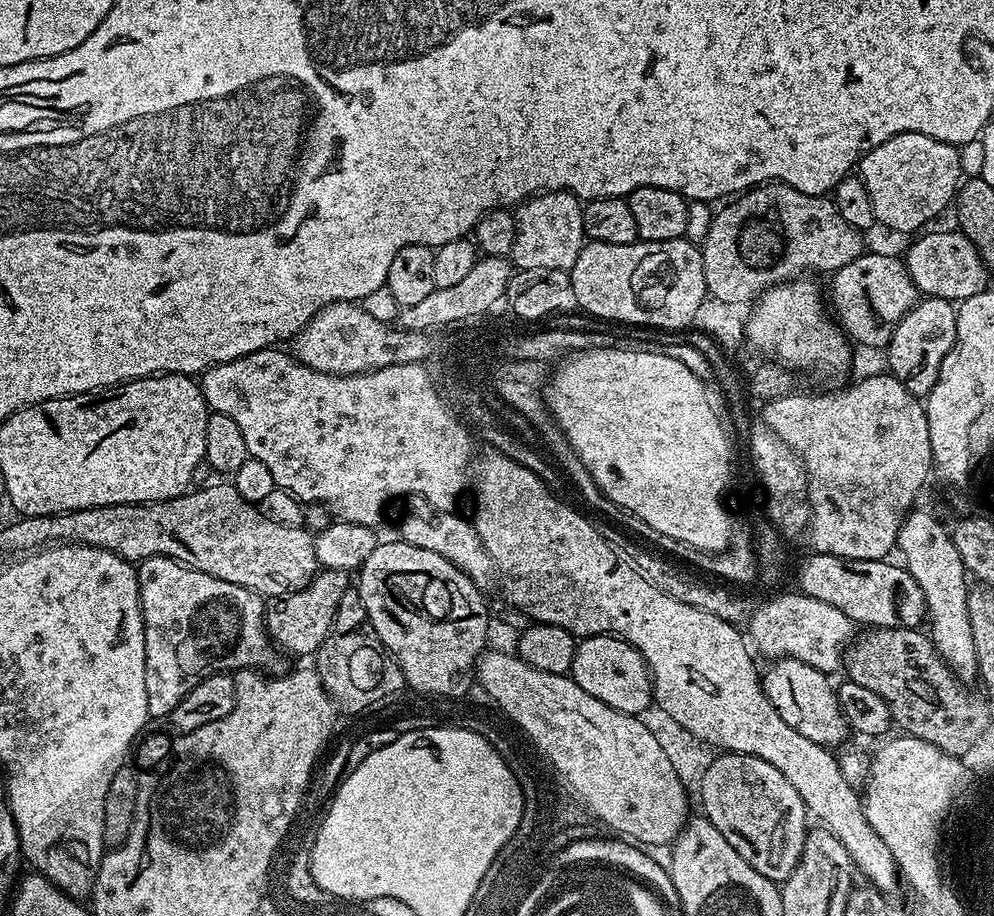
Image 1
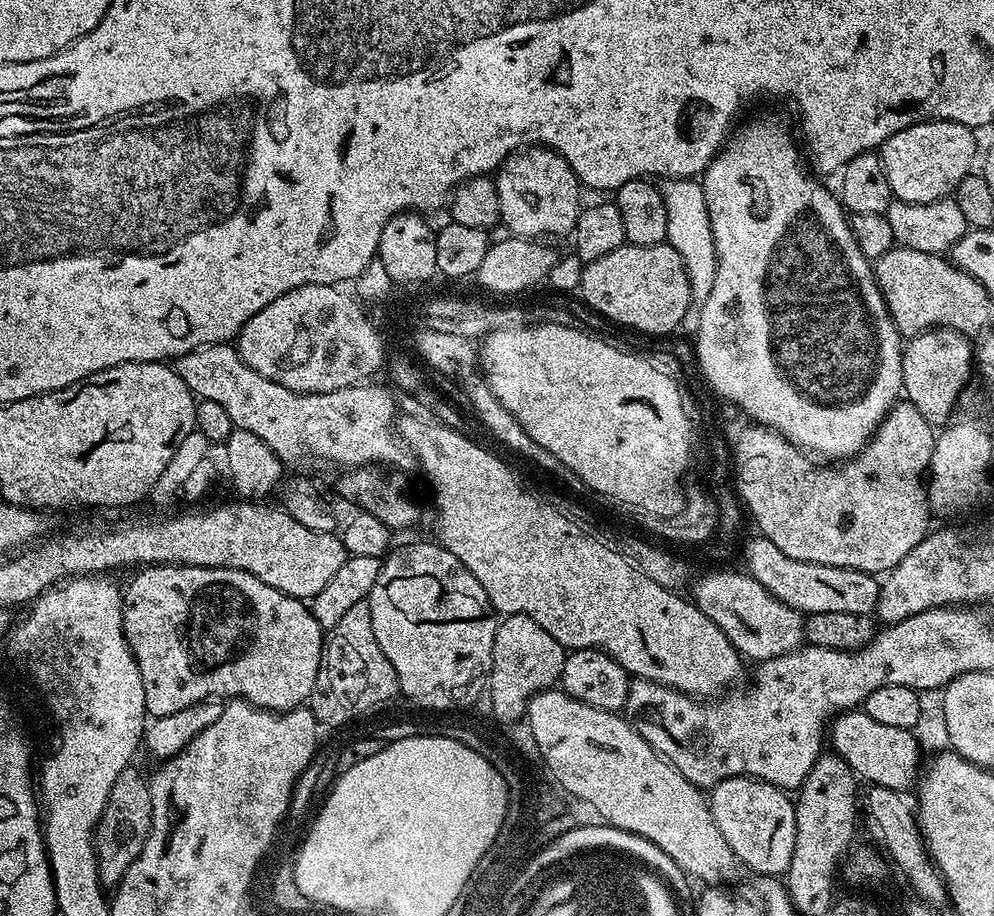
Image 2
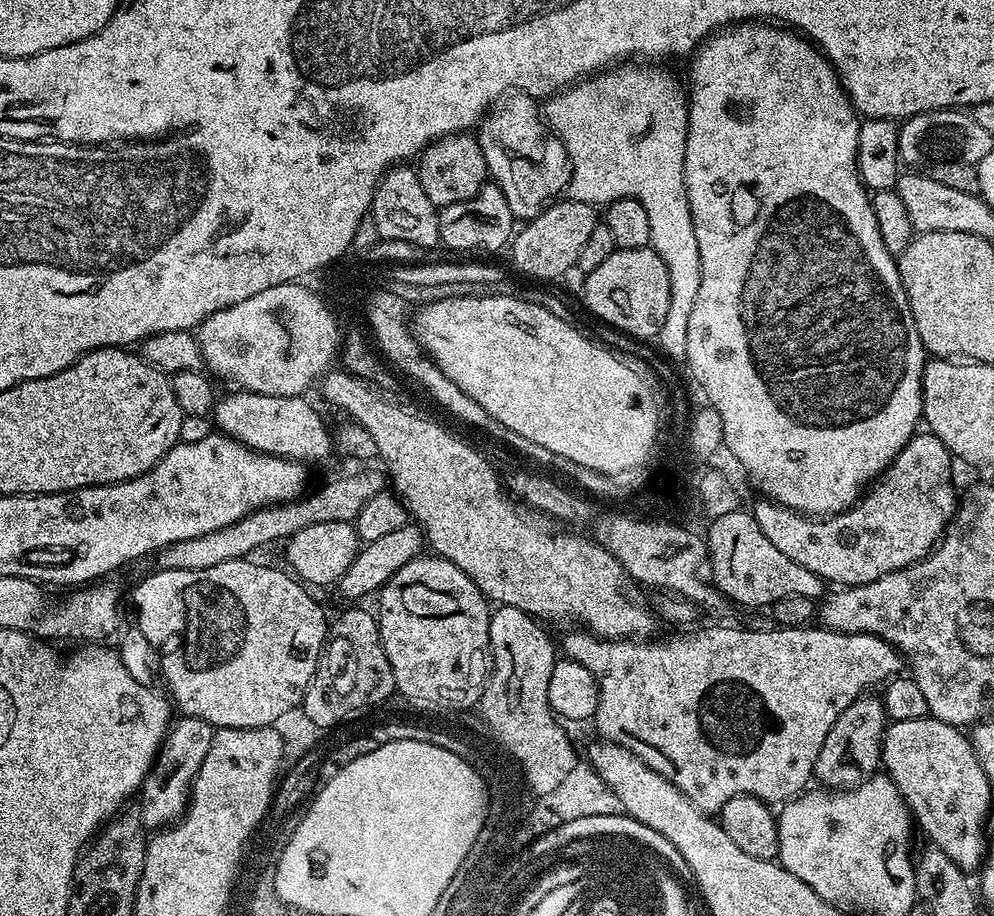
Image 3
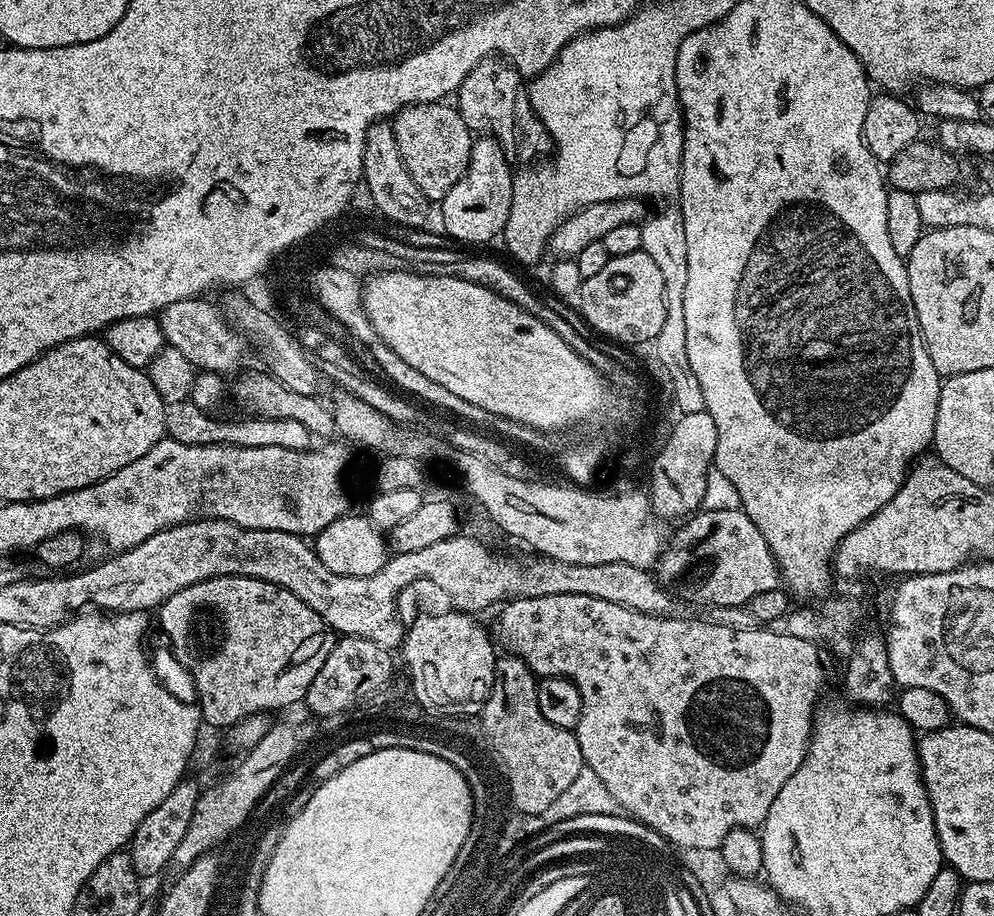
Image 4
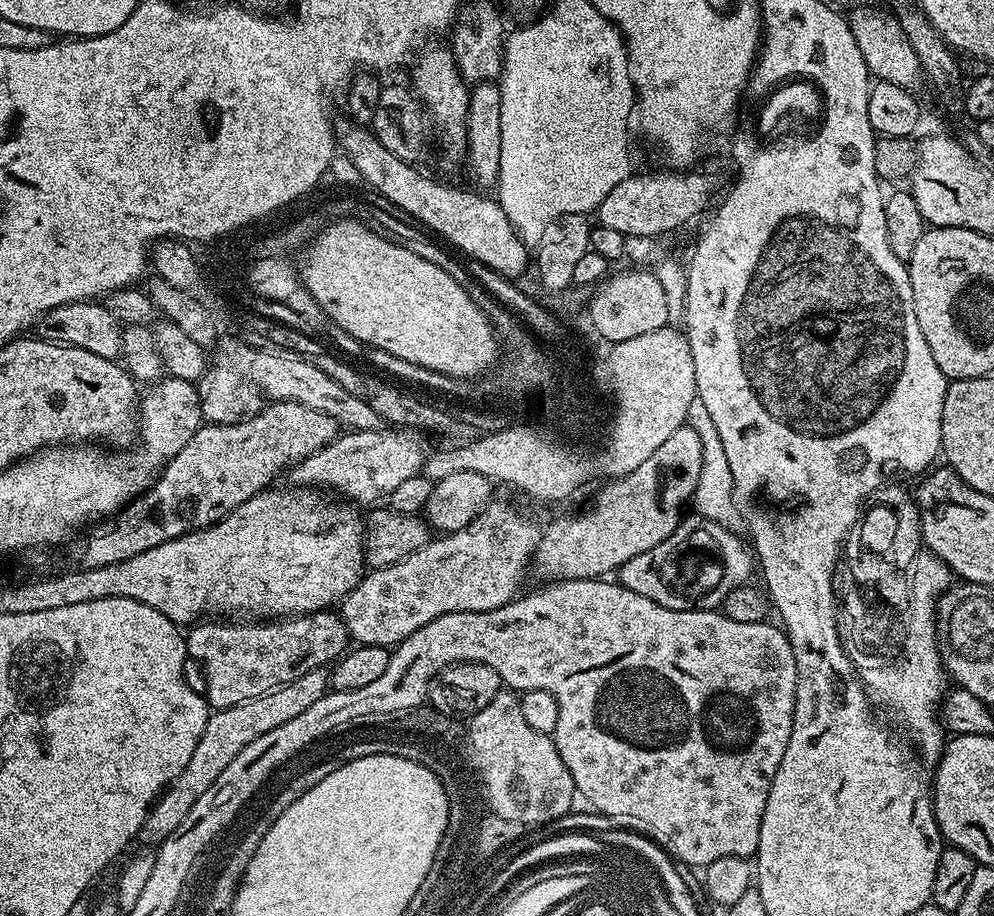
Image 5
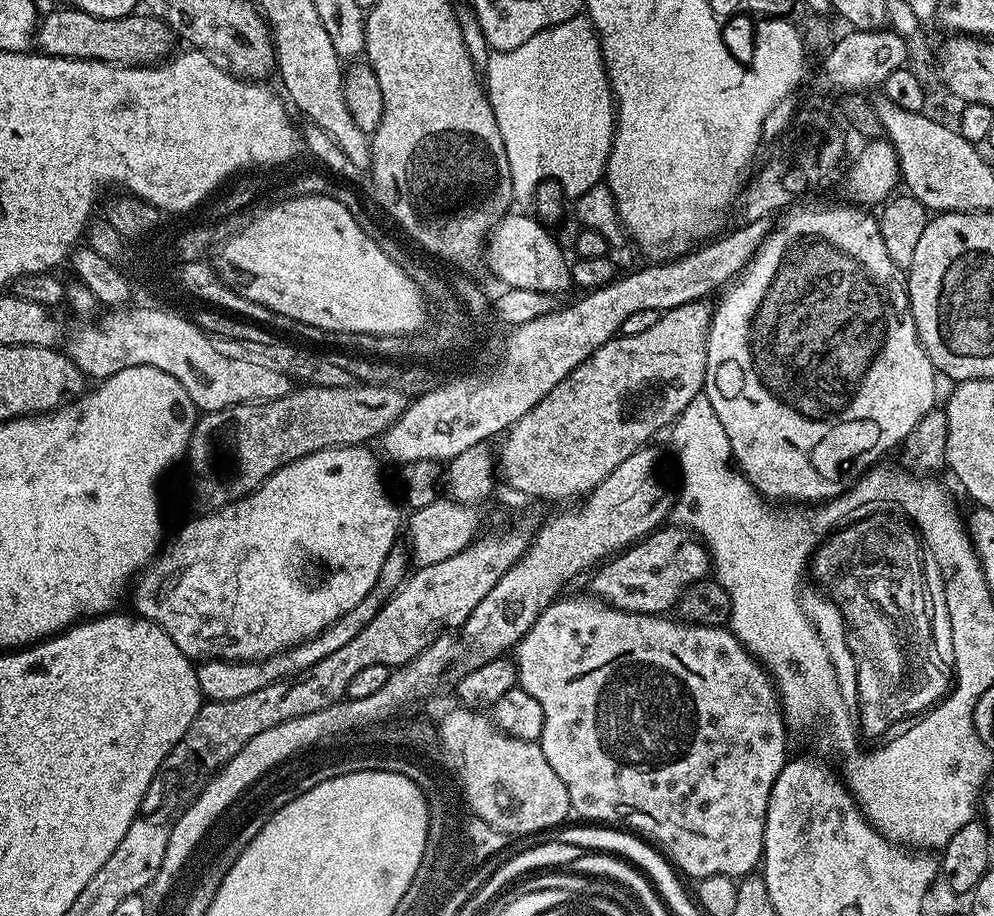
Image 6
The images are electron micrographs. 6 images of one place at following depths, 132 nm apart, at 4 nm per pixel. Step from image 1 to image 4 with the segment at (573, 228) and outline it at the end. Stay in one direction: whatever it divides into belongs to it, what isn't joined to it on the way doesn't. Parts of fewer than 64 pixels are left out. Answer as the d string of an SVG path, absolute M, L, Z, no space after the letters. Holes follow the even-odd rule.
M489 58L466 74L454 93L454 104L460 109L471 132L493 136L509 161L527 166L547 157L553 151L554 145L546 126L532 111L531 104L520 104L520 83L520 73L507 60Z

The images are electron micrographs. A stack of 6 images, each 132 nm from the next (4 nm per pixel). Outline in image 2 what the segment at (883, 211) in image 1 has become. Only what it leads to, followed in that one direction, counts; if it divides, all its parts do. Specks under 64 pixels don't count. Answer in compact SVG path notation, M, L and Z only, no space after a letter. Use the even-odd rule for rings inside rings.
M924 120L920 124L911 124L906 130L898 130L878 149L886 178L890 182L893 197L904 203L932 203L944 197L951 197L956 188L973 171L972 163L977 163L976 136L973 129L962 126L953 120Z

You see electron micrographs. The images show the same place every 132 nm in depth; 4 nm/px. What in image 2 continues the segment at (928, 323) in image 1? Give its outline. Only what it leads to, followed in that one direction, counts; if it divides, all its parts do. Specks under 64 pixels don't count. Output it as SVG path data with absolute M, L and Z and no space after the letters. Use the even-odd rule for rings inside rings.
M930 328L911 337L904 345L904 361L902 362L903 395L907 403L912 404L922 414L926 423L933 426L943 426L949 423L953 400L956 392L961 392L967 386L967 379L974 371L974 344L969 337L955 332L953 328Z

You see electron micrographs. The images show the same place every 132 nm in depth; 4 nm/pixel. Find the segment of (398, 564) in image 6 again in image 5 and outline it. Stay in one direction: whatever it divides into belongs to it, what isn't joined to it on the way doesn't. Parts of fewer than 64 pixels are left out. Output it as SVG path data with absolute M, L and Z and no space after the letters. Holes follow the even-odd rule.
M331 611L311 612L308 616L294 616L291 618L272 618L267 622L240 622L244 624L223 624L223 619L208 618L197 622L187 629L186 652L200 663L204 671L203 695L209 709L221 707L222 702L241 704L250 698L258 698L262 694L272 692L276 688L294 682L294 678L302 678L315 668L331 665L344 655L345 645L340 645L342 628L339 623L332 624Z

